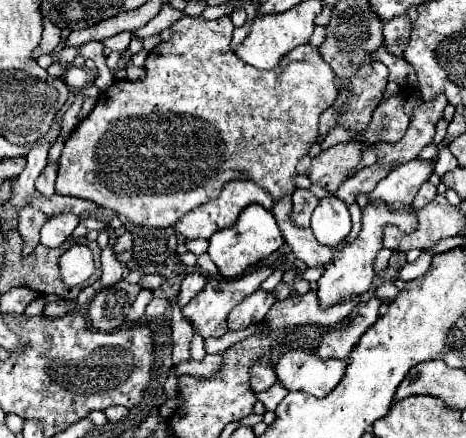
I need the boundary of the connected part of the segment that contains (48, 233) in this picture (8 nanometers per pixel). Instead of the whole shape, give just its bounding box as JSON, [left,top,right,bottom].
[41,214,79,248]

